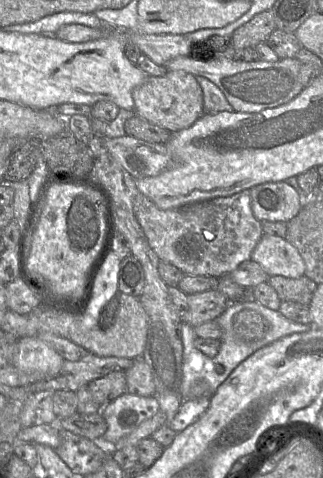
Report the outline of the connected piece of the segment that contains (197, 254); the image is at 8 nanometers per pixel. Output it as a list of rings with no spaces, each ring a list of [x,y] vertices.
[[[250,189],[231,196],[191,203],[171,210],[158,208],[148,197],[138,193],[134,199],[134,213],[149,245],[161,261],[178,267],[184,274],[219,278],[229,275],[242,262],[251,260],[254,248],[264,235],[262,222],[255,218],[251,204]]]

